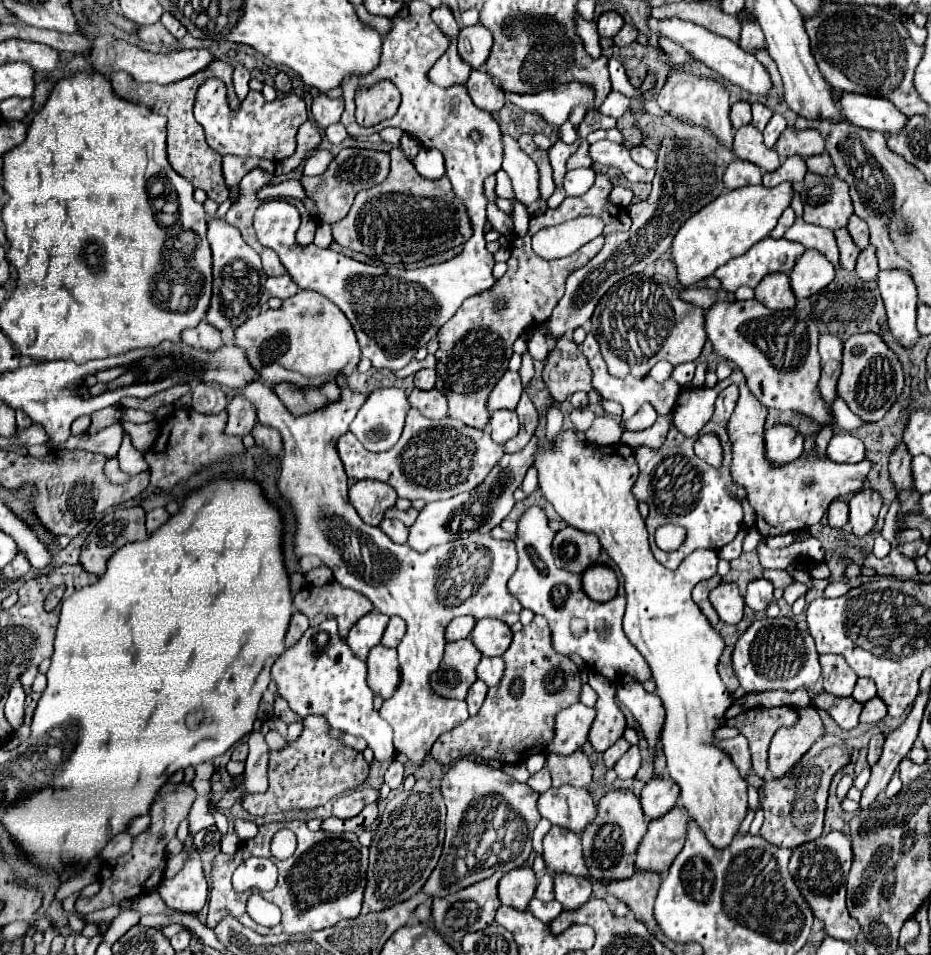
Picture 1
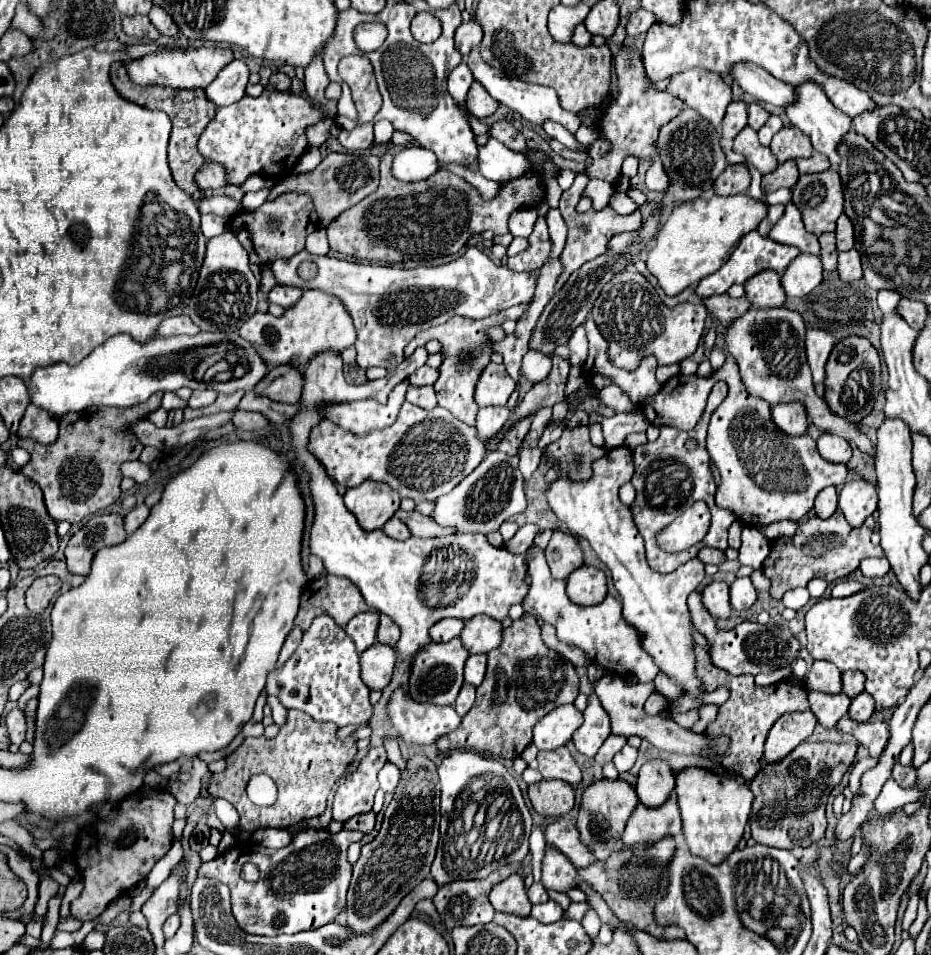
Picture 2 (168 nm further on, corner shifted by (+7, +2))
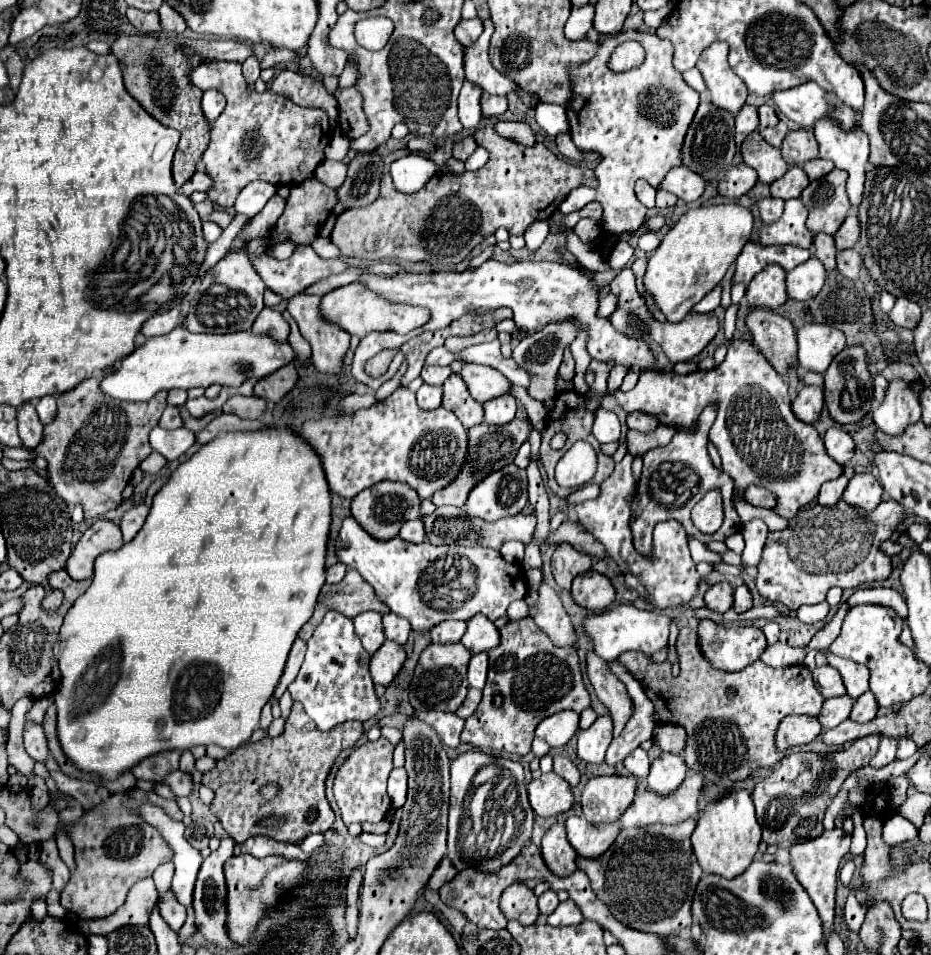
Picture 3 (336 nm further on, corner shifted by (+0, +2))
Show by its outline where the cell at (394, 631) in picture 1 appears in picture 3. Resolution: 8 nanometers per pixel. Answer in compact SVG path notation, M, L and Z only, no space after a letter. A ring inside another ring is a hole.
M386 614L382 618L382 624L384 624L384 634L388 640L394 640L398 644L406 644L408 636L410 636L410 624L408 620L404 620L402 616L396 616L396 614Z

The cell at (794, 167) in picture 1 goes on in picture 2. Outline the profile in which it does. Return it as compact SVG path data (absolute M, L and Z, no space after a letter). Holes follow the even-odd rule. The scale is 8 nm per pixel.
M787 160L787 162L779 164L779 168L775 172L763 176L761 188L765 194L775 192L777 188L793 188L797 184L797 178L799 178L799 172L797 172L795 160Z

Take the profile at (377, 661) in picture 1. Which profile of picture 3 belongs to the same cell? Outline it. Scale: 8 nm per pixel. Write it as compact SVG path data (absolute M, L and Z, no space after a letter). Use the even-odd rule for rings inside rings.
M386 640L382 648L372 656L372 662L370 662L370 674L374 684L388 686L400 672L404 660L406 660L404 648L400 644Z

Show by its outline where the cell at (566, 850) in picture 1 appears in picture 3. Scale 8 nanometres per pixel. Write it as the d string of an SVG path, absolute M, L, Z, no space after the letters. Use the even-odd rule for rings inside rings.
M570 816L566 820L566 832L568 832L570 844L574 846L574 850L580 856L594 858L594 856L600 856L602 852L606 852L606 848L610 848L612 840L620 832L620 822L594 826L588 820L584 820L582 816Z

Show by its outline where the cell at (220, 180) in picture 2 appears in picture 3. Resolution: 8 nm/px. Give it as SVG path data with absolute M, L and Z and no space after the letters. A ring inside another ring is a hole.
M198 170L184 186L178 188L178 192L184 196L190 196L192 192L206 192L206 188L210 188L210 176L206 176L204 170Z

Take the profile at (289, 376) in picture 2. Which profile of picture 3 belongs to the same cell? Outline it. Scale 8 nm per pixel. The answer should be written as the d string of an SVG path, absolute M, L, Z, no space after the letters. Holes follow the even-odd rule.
M286 364L280 370L260 378L254 384L254 394L258 398L268 398L272 402L278 402L282 396L286 396L296 386L296 380L298 380L298 372L294 364Z

